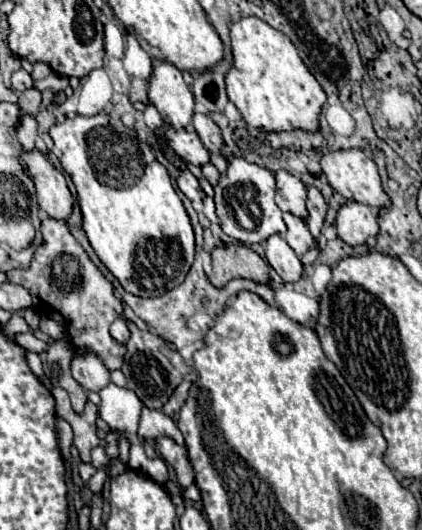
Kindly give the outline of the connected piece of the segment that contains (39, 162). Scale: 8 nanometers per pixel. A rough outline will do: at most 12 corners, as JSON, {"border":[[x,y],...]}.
{"border":[[37,149],[23,153],[39,207],[59,221],[73,213],[61,171]]}

